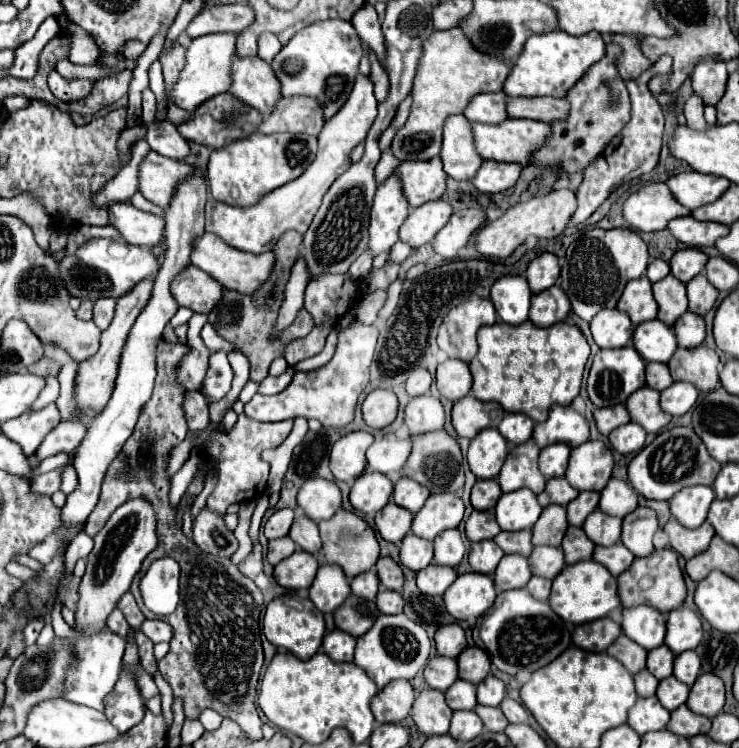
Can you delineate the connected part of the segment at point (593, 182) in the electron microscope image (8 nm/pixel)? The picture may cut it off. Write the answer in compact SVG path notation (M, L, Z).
M664 55L653 66L644 72L642 76L630 80L628 92L630 92L630 100L632 100L632 118L630 122L622 128L620 136L622 140L616 140L618 144L612 148L610 154L600 154L596 162L592 162L586 170L584 170L584 180L576 192L578 196L578 210L574 212L570 224L580 224L586 222L592 212L616 190L620 188L624 182L630 182L642 174L648 174L656 168L658 164L658 156L660 156L660 148L662 148L662 136L664 136L664 114L654 98L654 94L648 90L648 80L657 74L669 74L671 72L672 59Z

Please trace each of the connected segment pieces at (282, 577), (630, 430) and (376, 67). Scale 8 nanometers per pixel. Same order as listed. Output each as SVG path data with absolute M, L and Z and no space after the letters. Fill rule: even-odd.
M296 550L292 556L284 558L280 564L274 566L276 582L288 590L310 588L316 572L318 572L316 558L304 550Z
M630 422L630 424L624 424L616 430L612 430L612 434L608 438L610 438L610 444L616 452L632 454L632 452L640 452L644 448L646 430L640 424Z
M372 58L372 82L374 82L374 94L376 94L376 100L384 100L384 96L388 96L388 76L386 72L382 70L382 66L378 64L376 58Z

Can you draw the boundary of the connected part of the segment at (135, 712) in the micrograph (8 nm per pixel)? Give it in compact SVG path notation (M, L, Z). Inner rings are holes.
M122 666L120 680L116 682L116 688L108 694L108 700L104 700L104 714L120 732L128 732L132 726L140 724L144 718L146 706L144 698L140 696L140 688L136 688L136 680L132 680L132 672L128 672L126 666Z

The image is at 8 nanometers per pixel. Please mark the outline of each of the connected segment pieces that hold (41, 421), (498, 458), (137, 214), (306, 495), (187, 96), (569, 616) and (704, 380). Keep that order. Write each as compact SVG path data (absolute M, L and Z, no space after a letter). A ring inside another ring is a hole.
M56 402L48 404L48 408L26 412L18 418L4 422L4 436L14 440L22 446L24 454L30 456L40 446L40 442L46 438L46 434L60 424L60 412L56 408Z
M486 428L480 432L468 448L468 464L476 478L496 478L506 456L506 440L496 428Z
M118 202L110 206L110 224L116 226L128 244L158 246L164 240L164 218L142 212L130 202Z
M324 478L306 480L298 492L298 506L302 506L306 516L314 522L328 520L340 508L340 504L340 488Z
M206 34L196 40L186 50L186 66L180 72L180 80L172 92L166 92L168 100L174 100L180 108L194 112L204 100L222 94L232 84L232 60L236 56L236 34Z
M584 560L572 566L566 566L552 582L550 606L562 620L572 624L586 624L586 622L604 618L608 616L610 610L620 606L616 578L602 564L594 560Z
M706 344L696 348L678 348L668 362L674 382L690 382L700 392L712 392L718 386L718 364L720 358Z

